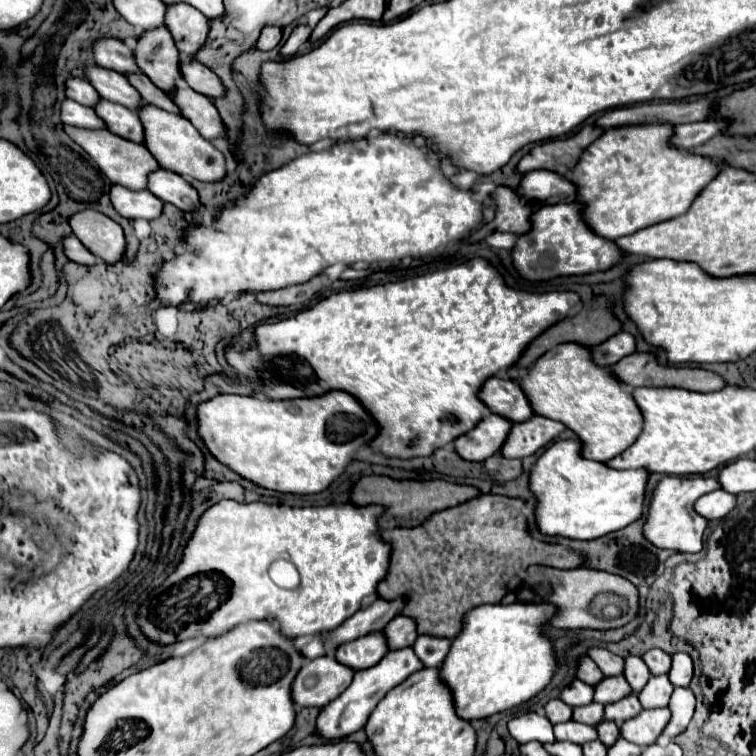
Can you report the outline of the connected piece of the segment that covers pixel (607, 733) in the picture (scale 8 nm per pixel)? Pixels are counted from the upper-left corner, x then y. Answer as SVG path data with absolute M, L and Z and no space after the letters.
M600 721L600 725L596 725L596 731L598 731L598 739L610 747L614 745L614 741L620 737L620 731L618 731L618 725L614 721Z

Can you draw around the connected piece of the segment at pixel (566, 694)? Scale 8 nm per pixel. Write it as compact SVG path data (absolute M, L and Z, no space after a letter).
M574 679L566 689L560 691L560 699L566 705L570 705L570 707L578 707L578 705L592 703L592 695L594 695L594 687L592 685L584 685L578 679Z

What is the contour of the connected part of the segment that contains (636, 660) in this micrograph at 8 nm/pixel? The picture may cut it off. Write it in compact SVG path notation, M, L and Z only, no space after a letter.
M634 655L624 659L624 673L622 675L628 679L628 685L632 685L634 693L638 693L646 685L646 681L650 679L646 663L640 657L634 657Z

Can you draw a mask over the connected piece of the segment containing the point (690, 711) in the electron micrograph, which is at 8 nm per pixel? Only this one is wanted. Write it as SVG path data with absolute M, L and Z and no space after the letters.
M676 687L674 693L672 693L672 699L668 703L672 717L670 717L670 721L664 729L664 735L668 735L668 737L680 735L688 727L688 723L694 715L694 705L696 705L694 693L686 687Z

